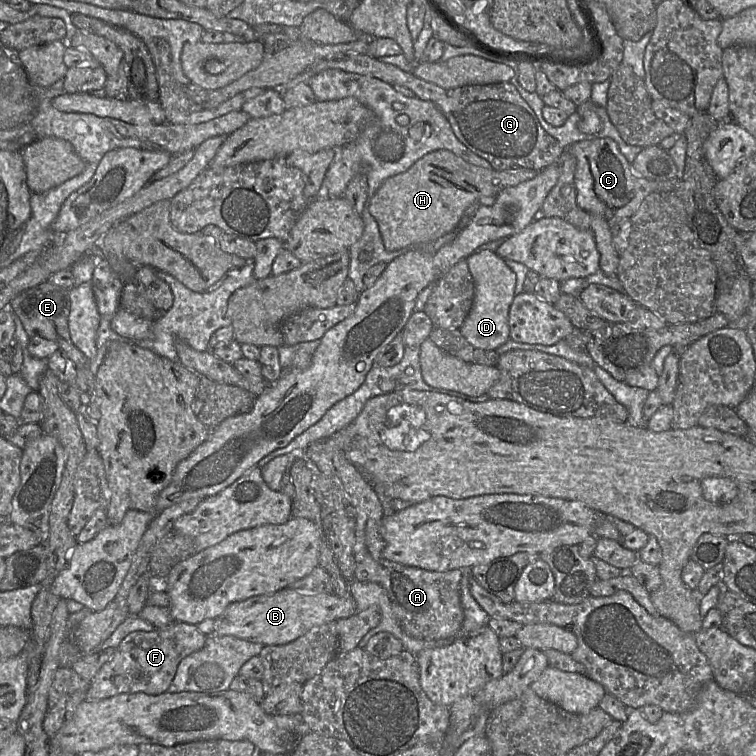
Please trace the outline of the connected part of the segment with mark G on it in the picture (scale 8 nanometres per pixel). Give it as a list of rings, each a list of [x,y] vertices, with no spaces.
[[[355,52],[322,59],[310,67],[307,75],[329,69],[371,76],[392,86],[399,84],[409,88],[421,100],[433,102],[448,119],[458,140],[473,153],[487,160],[495,170],[540,171],[556,163],[565,150],[543,129],[535,112],[510,81],[444,89],[414,76],[412,72],[402,71],[367,54]]]

